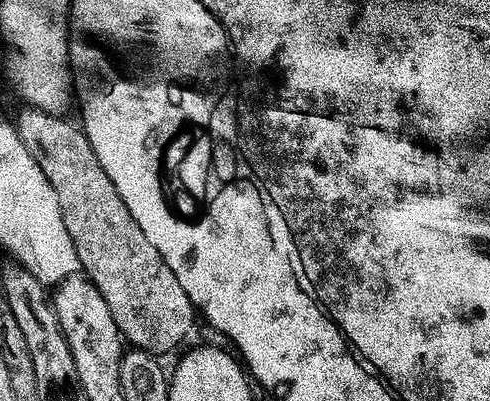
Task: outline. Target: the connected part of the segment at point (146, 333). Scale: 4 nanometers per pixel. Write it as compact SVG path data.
M23 108L17 124L30 125L30 137L25 138L28 151L36 163L44 171L52 191L56 191L56 199L60 199L60 211L64 219L64 227L68 227L68 235L72 235L72 243L76 247L76 255L82 264L82 273L104 295L112 318L116 319L116 327L123 338L130 341L135 350L151 355L170 353L194 329L196 310L188 299L188 291L180 287L180 279L172 275L172 267L164 263L160 251L148 243L144 231L140 231L140 223L132 219L132 211L124 207L124 199L120 199L120 191L112 187L112 179L108 179L104 167L100 167L100 159L96 159L96 151L92 151L92 143L85 132L77 124L61 121L61 116L45 113L43 109Z

